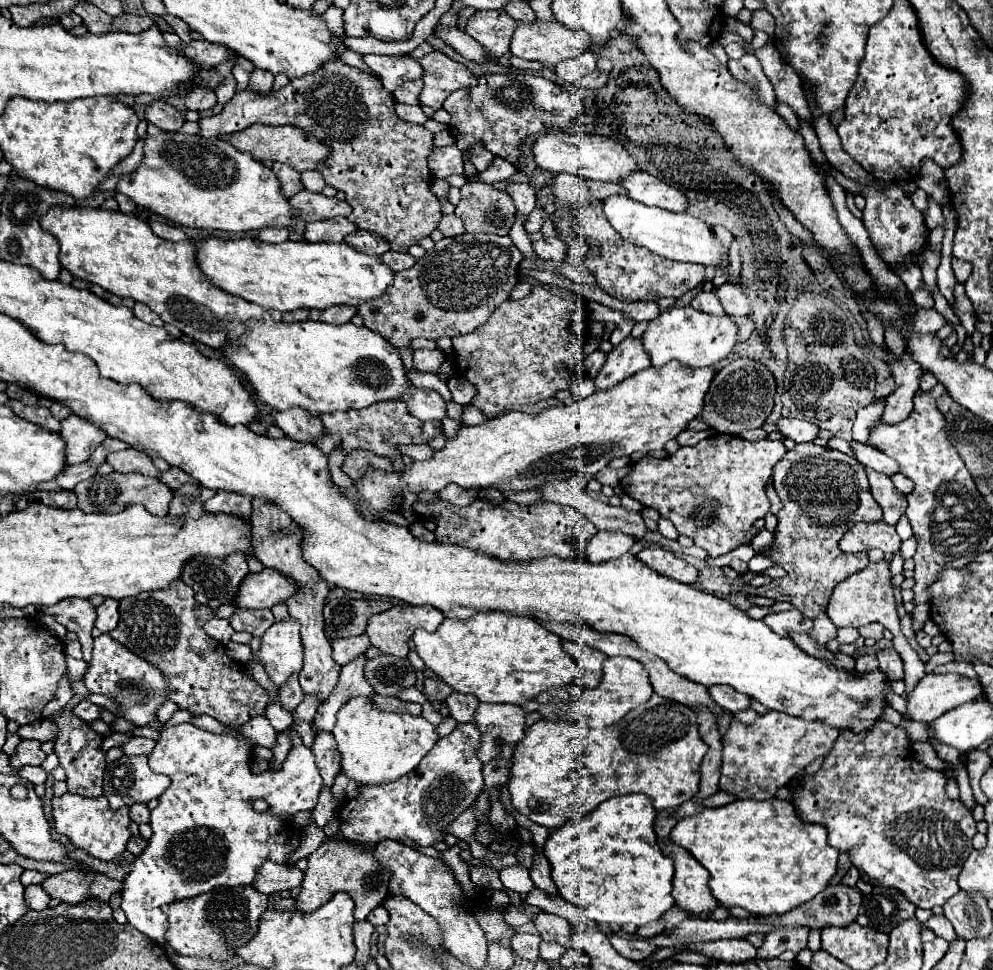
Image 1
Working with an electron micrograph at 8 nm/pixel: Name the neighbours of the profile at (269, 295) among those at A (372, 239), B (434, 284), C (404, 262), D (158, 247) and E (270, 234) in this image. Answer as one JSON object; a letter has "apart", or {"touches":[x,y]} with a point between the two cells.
{"A":{"touches":[360,251]},"B":{"touches":[381,295]},"C":{"touches":[386,265]},"D":{"touches":[228,291]},"E":{"touches":[271,243]}}

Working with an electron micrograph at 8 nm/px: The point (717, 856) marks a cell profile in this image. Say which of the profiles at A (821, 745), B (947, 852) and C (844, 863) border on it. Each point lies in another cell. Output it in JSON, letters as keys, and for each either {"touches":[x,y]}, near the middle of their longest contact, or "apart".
{"A":{"touches":[757,799]},"B":{"touches":[816,823]},"C":{"touches":[835,868]}}

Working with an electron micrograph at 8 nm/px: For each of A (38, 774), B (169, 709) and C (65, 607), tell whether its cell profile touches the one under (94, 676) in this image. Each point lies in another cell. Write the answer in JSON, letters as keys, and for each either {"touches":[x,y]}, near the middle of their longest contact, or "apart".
{"A":"apart","B":{"touches":[158,708]},"C":{"touches":[91,651]}}

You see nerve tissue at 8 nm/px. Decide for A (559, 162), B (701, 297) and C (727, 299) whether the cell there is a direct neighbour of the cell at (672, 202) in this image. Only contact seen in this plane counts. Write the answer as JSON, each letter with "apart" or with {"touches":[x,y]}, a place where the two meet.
{"A":{"touches":[629,175]},"B":"apart","C":"apart"}

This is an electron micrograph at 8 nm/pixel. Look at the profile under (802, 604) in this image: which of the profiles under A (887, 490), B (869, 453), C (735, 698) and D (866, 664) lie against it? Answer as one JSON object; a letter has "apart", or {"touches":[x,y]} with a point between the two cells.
{"A":{"touches":[872,495]},"B":{"touches":[860,462]},"C":"apart","D":"apart"}

